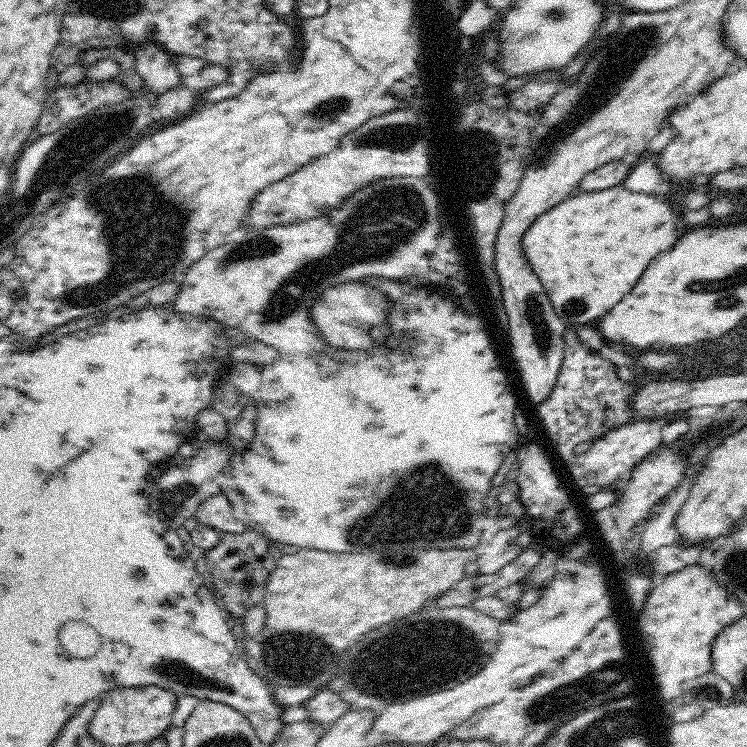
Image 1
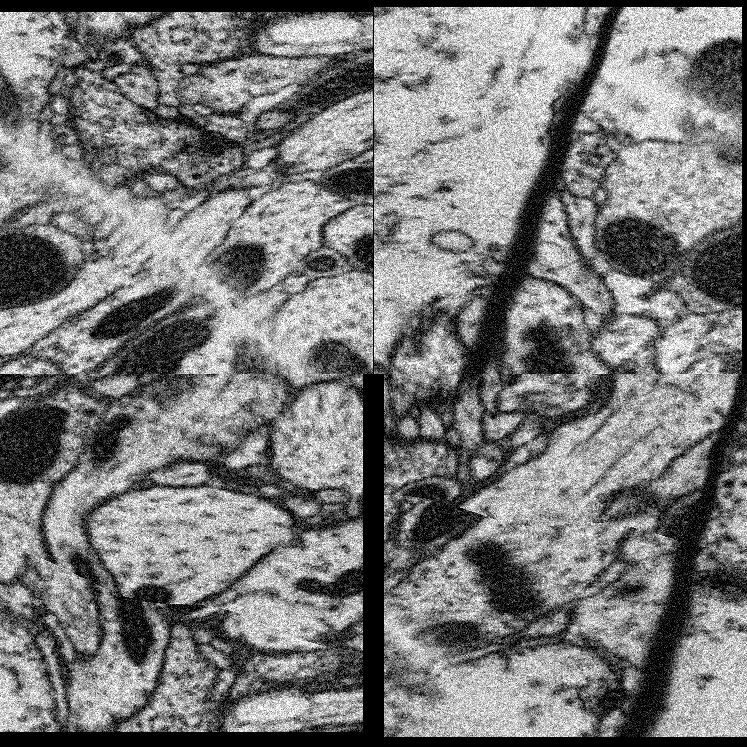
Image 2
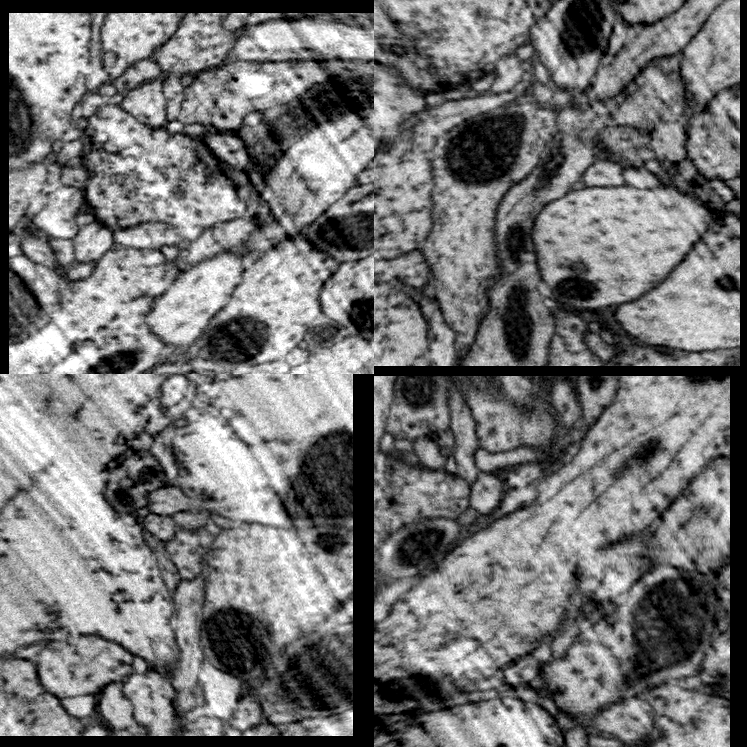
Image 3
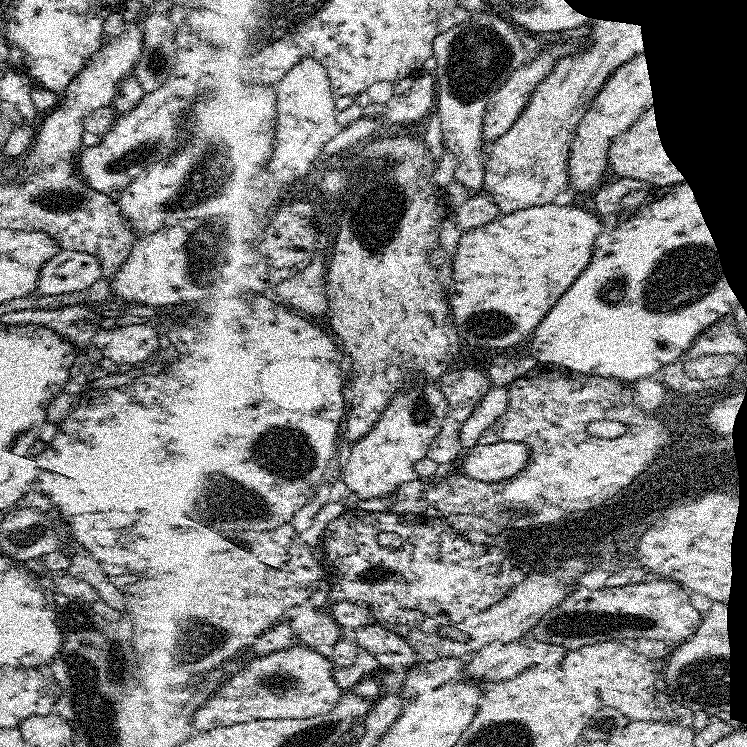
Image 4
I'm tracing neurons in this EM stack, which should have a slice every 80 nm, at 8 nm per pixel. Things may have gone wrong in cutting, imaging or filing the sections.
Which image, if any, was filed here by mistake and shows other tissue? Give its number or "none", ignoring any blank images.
none

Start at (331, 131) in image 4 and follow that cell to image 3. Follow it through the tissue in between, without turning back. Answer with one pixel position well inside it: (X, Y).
(712, 516)

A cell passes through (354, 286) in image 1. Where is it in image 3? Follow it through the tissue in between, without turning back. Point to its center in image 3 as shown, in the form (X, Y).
(632, 722)

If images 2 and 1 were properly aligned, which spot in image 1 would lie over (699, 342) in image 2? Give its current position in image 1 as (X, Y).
(348, 746)

